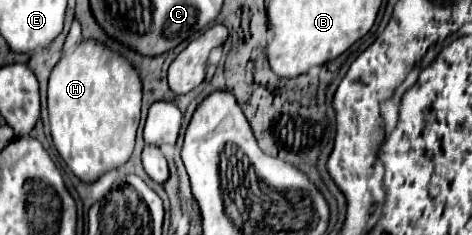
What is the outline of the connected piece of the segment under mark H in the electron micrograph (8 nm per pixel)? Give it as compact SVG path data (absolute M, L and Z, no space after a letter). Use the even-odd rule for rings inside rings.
M96 39L78 43L50 73L48 113L52 141L72 173L82 181L94 181L130 159L140 123L140 107L142 81L138 71L120 53L106 49Z

